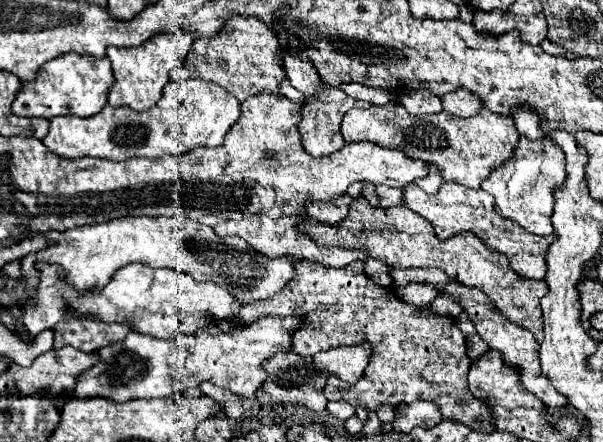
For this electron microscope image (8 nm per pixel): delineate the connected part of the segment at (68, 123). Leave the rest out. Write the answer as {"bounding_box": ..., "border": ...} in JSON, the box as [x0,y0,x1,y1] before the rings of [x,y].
{"bounding_box":[43,79,241,161],"border":[[[187,79],[179,83],[169,83],[163,91],[161,105],[157,109],[149,111],[133,111],[131,107],[111,107],[105,105],[101,113],[79,119],[79,117],[53,117],[51,119],[51,129],[49,135],[43,139],[45,147],[59,155],[61,159],[79,159],[79,157],[101,157],[101,159],[111,159],[111,161],[123,161],[131,157],[175,157],[181,153],[187,153],[195,147],[217,147],[223,145],[223,137],[231,129],[231,125],[241,117],[241,105],[239,101],[227,93],[223,87],[205,81],[205,79]]]}

